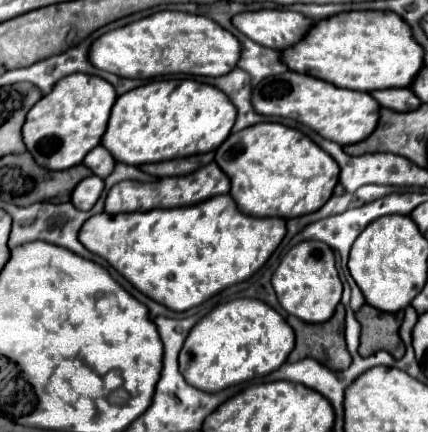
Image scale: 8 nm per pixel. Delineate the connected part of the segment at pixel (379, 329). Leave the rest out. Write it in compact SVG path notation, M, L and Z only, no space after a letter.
M364 304L356 312L358 322L362 324L362 338L360 338L360 354L370 356L378 350L390 352L396 360L404 356L404 344L398 336L398 328L402 324L404 312L388 314Z

